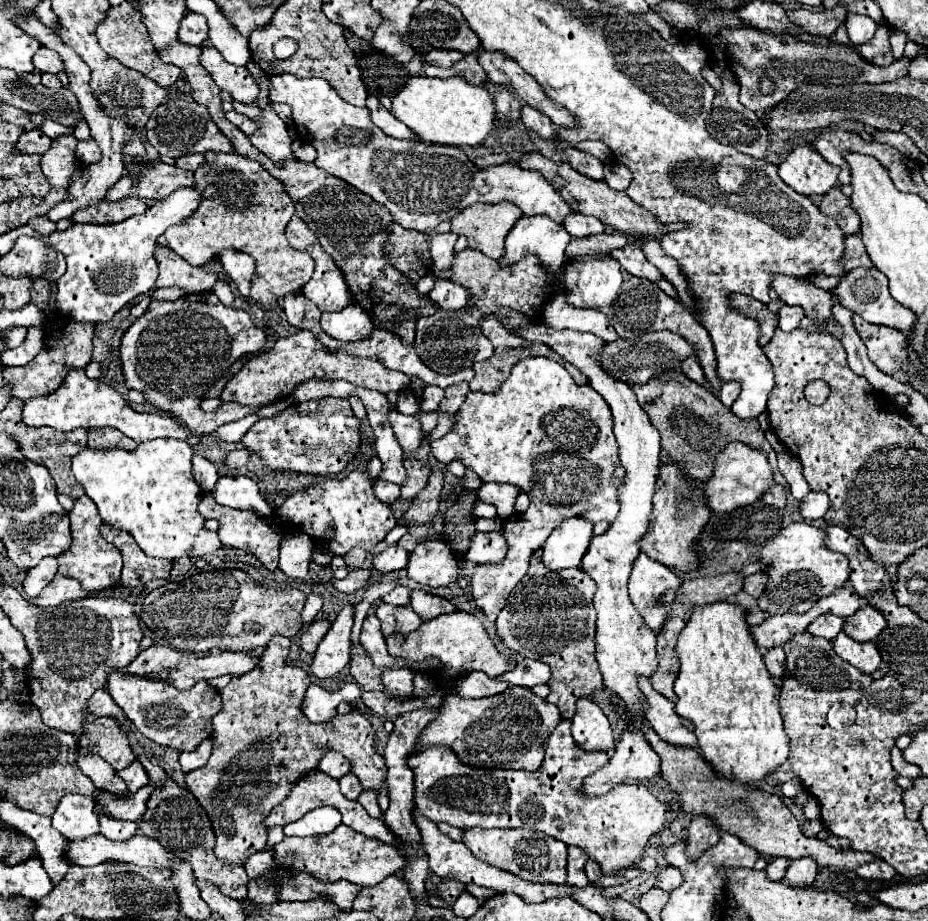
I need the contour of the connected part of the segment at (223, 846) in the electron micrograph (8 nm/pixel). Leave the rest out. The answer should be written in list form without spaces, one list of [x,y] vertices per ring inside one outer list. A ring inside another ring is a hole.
[[[272,637],[268,645],[264,647],[264,653],[260,657],[260,663],[248,671],[246,675],[232,677],[232,681],[220,691],[222,695],[222,709],[212,717],[214,727],[214,751],[208,759],[208,763],[200,769],[194,769],[186,775],[186,787],[188,791],[198,799],[198,803],[206,809],[214,835],[214,855],[228,865],[244,865],[252,853],[266,849],[266,825],[264,819],[270,815],[270,811],[280,805],[292,791],[298,779],[306,777],[308,773],[318,769],[320,759],[328,751],[337,751],[352,763],[352,773],[362,781],[362,787],[366,791],[380,791],[382,783],[386,783],[386,761],[382,755],[374,749],[374,729],[370,721],[352,709],[346,715],[336,715],[328,723],[312,723],[304,717],[300,705],[302,705],[302,691],[308,689],[310,677],[304,669],[288,667],[286,655],[290,651],[290,639],[288,637]]]

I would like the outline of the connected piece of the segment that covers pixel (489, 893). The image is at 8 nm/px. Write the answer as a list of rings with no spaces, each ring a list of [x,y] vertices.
[[[468,884],[467,889],[469,892],[471,892],[472,895],[474,895],[479,901],[481,901],[482,904],[486,903],[488,899],[496,895],[496,891],[494,891],[493,889],[485,888],[481,886],[478,887],[473,884]]]

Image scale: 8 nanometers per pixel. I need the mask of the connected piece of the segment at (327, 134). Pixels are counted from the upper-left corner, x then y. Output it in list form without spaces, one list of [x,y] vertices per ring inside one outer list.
[[[274,75],[270,77],[270,101],[290,105],[300,139],[318,151],[314,161],[316,167],[340,177],[348,185],[370,195],[374,201],[386,205],[394,223],[402,225],[404,229],[416,229],[430,237],[428,245],[434,261],[434,273],[450,267],[458,238],[453,232],[434,233],[438,223],[452,219],[456,213],[474,203],[494,205],[510,201],[518,205],[524,215],[506,235],[506,255],[500,259],[500,263],[508,265],[510,261],[518,261],[520,257],[534,253],[542,261],[542,267],[546,267],[550,273],[552,281],[558,279],[558,269],[564,261],[564,249],[570,241],[570,235],[560,221],[572,209],[540,173],[526,171],[514,163],[478,169],[458,147],[388,137],[370,121],[366,107],[354,107],[340,99],[340,95],[324,79]]]

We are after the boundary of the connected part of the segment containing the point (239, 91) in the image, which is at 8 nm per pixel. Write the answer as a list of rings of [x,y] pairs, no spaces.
[[[204,41],[202,45],[200,63],[210,73],[210,77],[216,81],[216,85],[222,91],[226,91],[234,101],[254,105],[254,99],[258,97],[260,87],[250,77],[250,71],[246,67],[228,63],[210,41]]]

